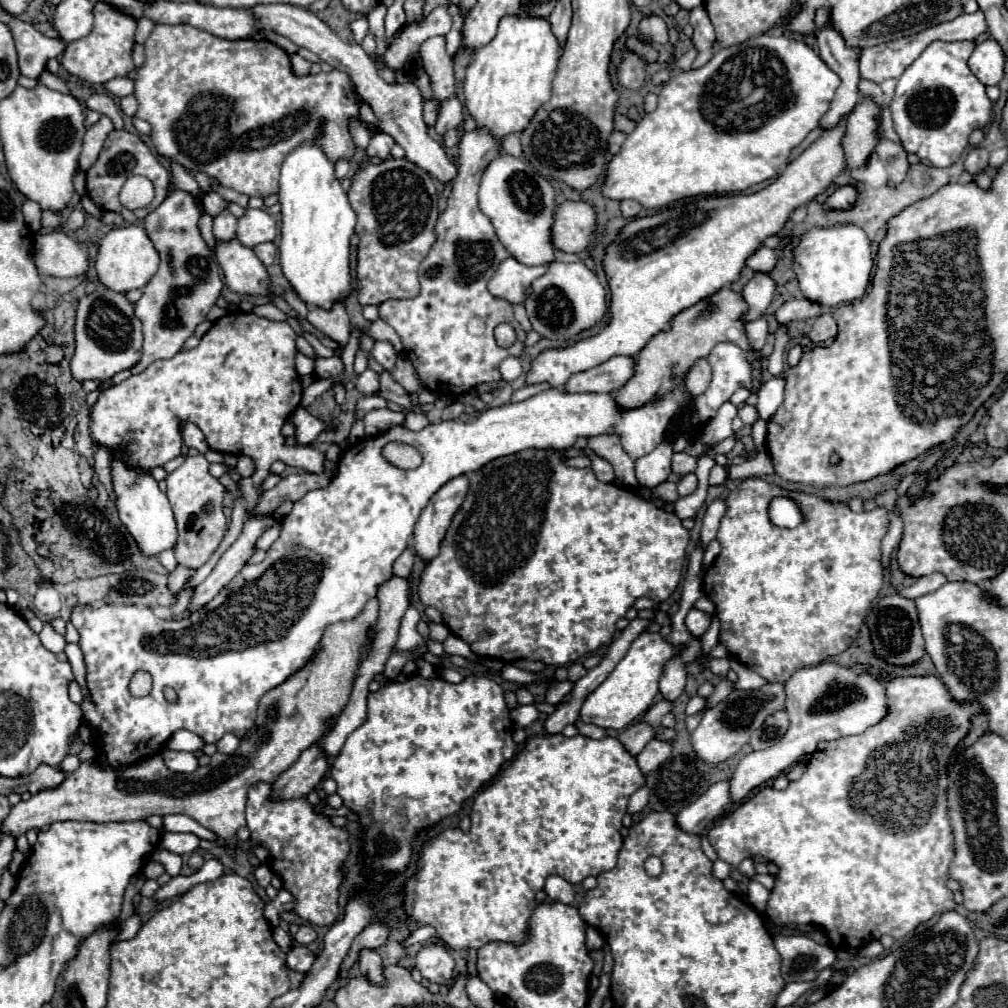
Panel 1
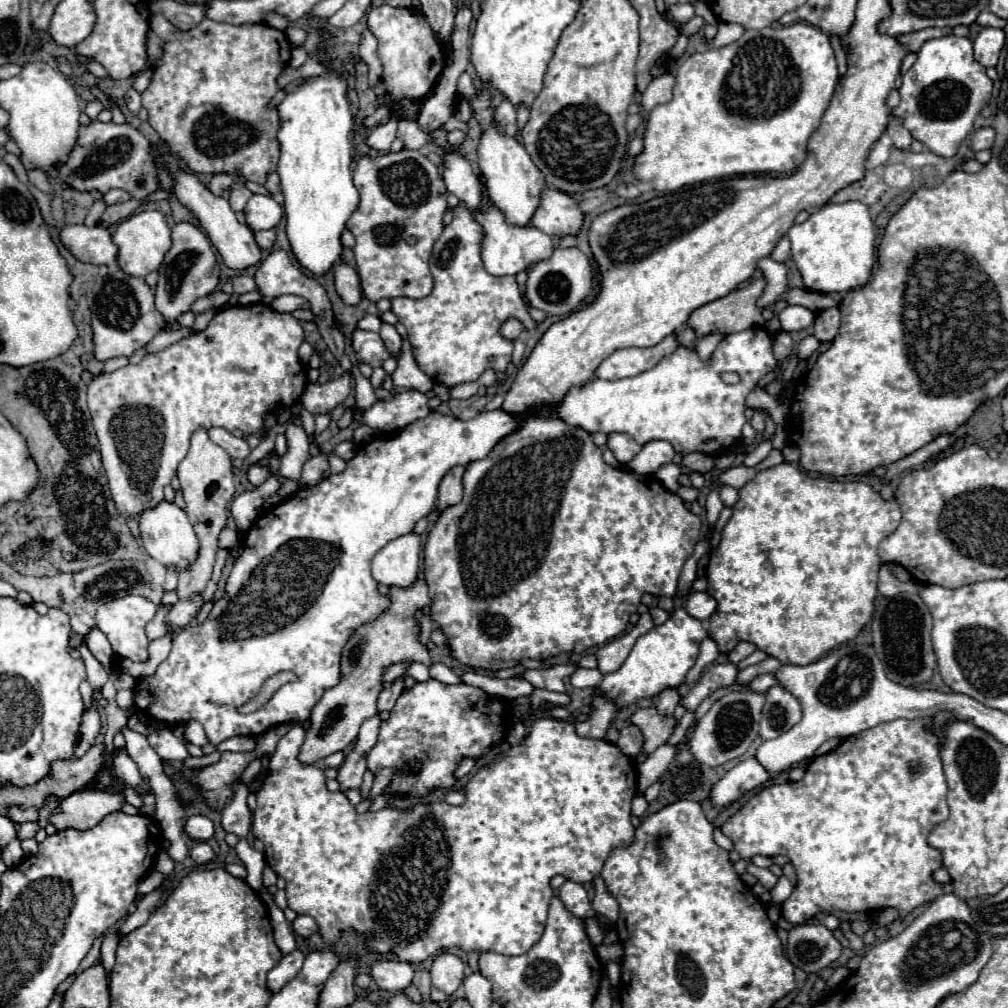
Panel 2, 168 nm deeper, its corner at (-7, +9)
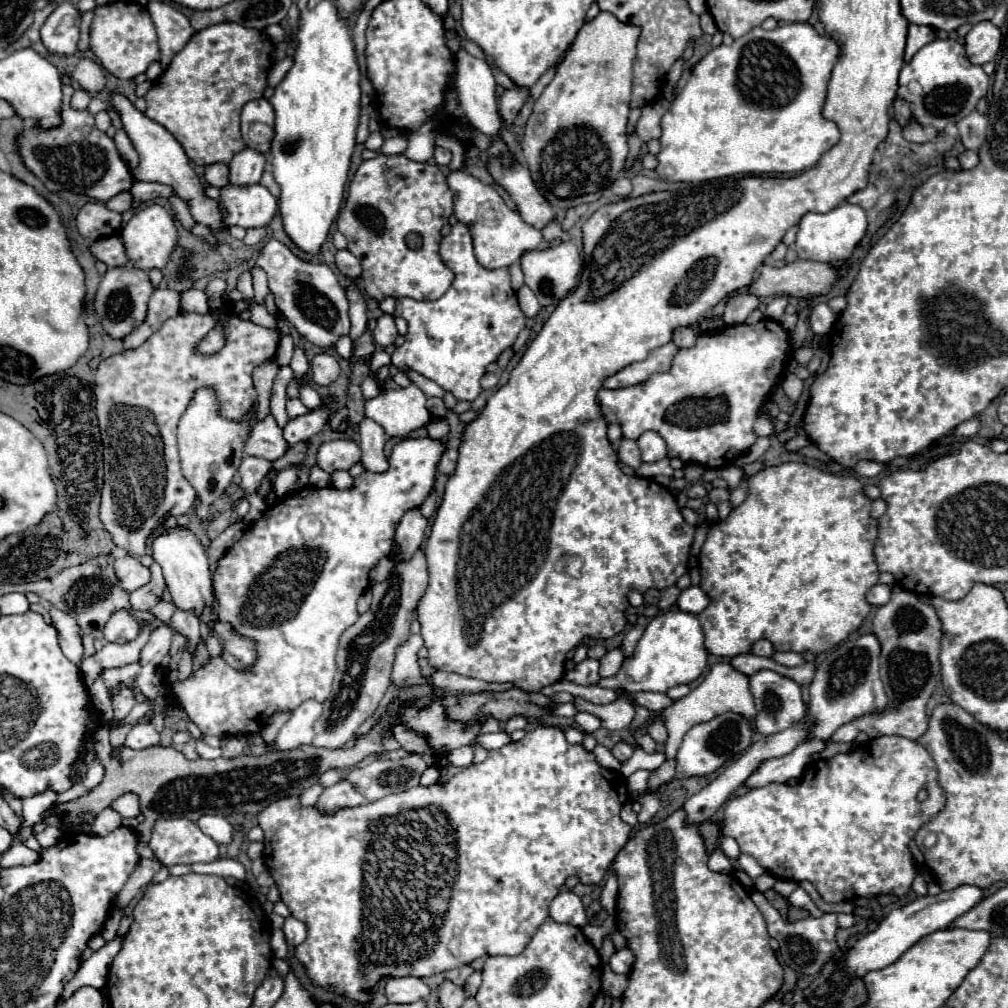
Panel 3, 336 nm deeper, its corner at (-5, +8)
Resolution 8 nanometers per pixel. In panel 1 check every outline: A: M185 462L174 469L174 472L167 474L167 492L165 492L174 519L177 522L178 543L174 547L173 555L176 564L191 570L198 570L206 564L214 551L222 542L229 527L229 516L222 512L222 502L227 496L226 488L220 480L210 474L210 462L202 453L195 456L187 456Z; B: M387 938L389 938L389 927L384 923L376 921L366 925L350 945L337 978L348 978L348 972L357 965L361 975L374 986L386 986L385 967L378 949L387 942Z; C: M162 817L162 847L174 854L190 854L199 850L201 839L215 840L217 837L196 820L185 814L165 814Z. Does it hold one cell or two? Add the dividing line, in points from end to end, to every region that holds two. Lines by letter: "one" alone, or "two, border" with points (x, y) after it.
A: one
B: two, border (377, 950), (363, 949), (359, 953), (356, 964)
C: two, border (162, 832), (189, 831), (201, 838)

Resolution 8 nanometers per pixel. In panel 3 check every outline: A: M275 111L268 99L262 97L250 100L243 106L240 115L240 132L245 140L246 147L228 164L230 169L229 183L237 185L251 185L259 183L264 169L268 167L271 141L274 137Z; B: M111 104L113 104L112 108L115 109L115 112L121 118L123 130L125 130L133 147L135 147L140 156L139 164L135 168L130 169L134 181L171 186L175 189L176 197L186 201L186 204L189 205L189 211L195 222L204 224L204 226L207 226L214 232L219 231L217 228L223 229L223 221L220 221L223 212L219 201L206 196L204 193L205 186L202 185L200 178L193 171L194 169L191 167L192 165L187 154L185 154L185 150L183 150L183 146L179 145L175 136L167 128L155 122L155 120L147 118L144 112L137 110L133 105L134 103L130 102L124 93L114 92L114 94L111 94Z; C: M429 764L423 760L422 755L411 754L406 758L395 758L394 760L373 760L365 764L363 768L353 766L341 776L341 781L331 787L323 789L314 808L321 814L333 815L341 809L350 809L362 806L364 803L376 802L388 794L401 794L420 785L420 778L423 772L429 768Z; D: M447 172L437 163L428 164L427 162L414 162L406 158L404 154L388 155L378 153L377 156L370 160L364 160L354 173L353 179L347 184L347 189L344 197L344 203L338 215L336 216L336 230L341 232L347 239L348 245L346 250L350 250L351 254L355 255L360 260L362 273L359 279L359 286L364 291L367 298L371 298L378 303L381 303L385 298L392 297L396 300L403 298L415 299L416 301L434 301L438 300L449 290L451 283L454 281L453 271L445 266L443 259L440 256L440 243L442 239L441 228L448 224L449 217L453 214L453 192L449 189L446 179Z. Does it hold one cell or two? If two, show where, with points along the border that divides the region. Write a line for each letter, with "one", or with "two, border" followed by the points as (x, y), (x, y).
A: two, border (246, 147), (257, 149), (268, 156)
B: one
C: two, border (341, 781), (345, 780), (351, 784), (365, 801)
D: one

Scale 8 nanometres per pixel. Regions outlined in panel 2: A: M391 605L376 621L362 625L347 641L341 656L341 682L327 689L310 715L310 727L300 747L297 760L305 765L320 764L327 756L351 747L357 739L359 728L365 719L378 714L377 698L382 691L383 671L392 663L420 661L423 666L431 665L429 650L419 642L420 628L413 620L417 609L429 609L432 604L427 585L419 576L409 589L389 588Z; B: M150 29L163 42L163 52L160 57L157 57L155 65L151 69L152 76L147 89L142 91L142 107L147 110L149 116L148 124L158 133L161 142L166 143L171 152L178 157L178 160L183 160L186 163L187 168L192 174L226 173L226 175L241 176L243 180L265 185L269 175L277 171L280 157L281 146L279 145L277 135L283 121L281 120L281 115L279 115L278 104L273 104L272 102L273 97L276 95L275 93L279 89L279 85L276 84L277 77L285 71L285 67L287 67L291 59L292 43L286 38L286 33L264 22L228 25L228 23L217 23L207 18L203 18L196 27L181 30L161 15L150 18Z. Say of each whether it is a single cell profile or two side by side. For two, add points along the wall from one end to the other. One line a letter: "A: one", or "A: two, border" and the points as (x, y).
A: one
B: one

